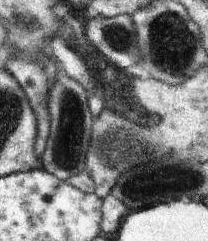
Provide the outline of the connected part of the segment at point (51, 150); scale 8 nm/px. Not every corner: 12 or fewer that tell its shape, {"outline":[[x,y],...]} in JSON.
{"outline":[[64,70],[50,91],[41,167],[64,182],[85,171],[94,117]]}

